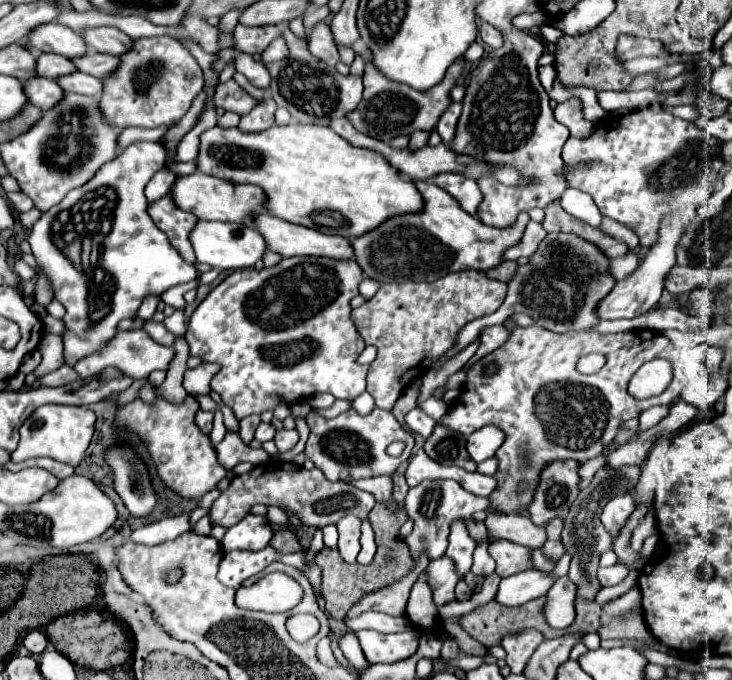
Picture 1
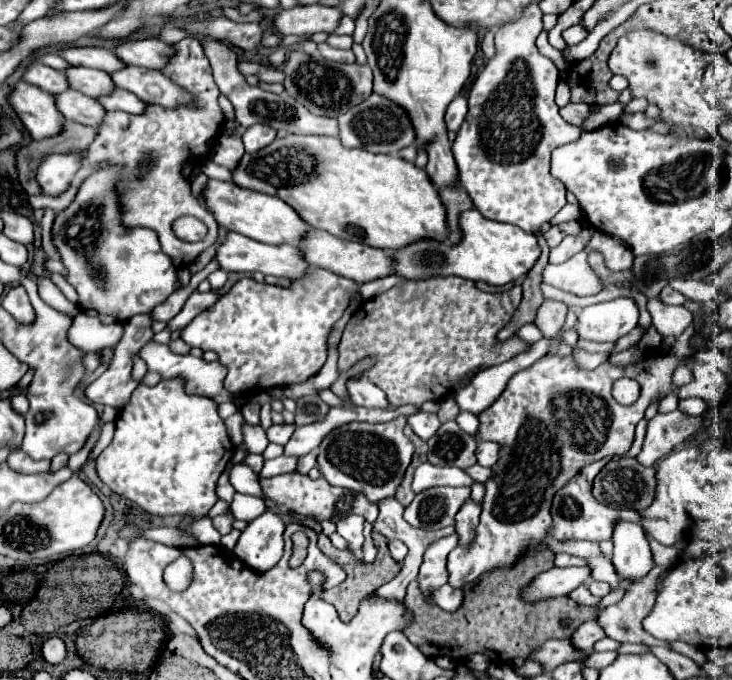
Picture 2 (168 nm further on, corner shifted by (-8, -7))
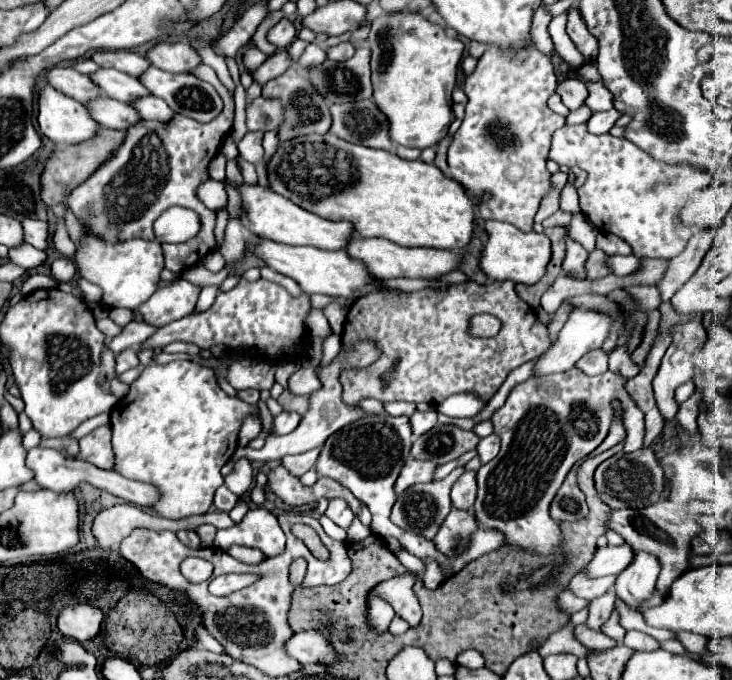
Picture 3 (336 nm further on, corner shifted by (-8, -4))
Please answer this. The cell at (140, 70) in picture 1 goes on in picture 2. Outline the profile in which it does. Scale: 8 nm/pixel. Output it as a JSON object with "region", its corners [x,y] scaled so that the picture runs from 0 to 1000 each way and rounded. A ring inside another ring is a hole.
{"region":[[[251,56],[235,65],[238,79],[230,94],[219,103],[238,124],[262,138],[265,153],[243,159],[221,159],[216,153],[202,153],[197,168],[175,165],[145,165],[142,176],[134,182],[128,209],[120,215],[123,238],[148,235],[150,241],[167,241],[164,259],[164,294],[167,294],[167,324],[169,332],[199,332],[208,335],[221,359],[221,368],[235,376],[240,391],[262,388],[273,371],[290,362],[298,350],[298,329],[290,324],[287,312],[276,306],[270,291],[262,285],[257,265],[249,259],[249,241],[254,235],[279,235],[284,232],[287,218],[301,194],[306,179],[303,162],[298,156],[298,126],[292,124],[287,88],[279,79],[279,71],[268,56]],[[249,318],[265,318],[276,324],[284,335],[284,344],[273,356],[246,353],[235,332],[238,324]]]}

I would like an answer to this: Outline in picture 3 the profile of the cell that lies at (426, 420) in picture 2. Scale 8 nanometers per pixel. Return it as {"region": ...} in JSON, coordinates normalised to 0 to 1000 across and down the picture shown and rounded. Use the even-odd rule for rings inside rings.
{"region":[[[590,599],[585,604],[568,604],[563,613],[560,613],[560,625],[563,625],[563,637],[566,643],[574,643],[577,637],[587,634],[593,625],[596,625],[596,616],[598,616],[598,604]]]}

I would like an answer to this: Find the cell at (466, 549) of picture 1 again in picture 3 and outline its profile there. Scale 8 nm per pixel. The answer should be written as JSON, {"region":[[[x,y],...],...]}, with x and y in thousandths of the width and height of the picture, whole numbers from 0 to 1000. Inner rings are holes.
{"region":[[[634,693],[617,713],[617,743],[626,749],[645,749],[650,737],[650,693]]]}

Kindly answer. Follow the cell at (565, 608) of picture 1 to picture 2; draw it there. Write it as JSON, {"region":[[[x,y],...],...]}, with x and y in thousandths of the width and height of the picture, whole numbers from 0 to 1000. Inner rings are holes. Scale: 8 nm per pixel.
{"region":[[[790,862],[790,865],[781,868],[776,876],[779,876],[784,885],[809,885],[809,888],[817,888],[817,885],[820,885],[820,879],[811,876],[811,874],[806,874],[806,868],[803,868],[801,862]]]}

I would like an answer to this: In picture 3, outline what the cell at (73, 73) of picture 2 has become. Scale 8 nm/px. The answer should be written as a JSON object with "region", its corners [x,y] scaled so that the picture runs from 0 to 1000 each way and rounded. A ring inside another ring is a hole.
{"region":[[[137,101],[126,113],[128,122],[139,131],[139,137],[167,151],[180,151],[191,143],[205,140],[205,134],[186,113],[178,113],[158,101]]]}

